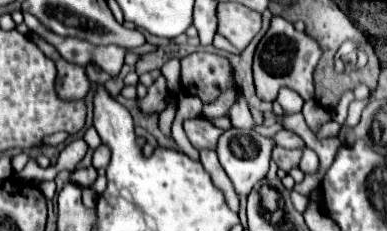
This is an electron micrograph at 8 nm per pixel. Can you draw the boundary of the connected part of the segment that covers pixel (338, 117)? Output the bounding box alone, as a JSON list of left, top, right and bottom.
[333,91,353,125]

